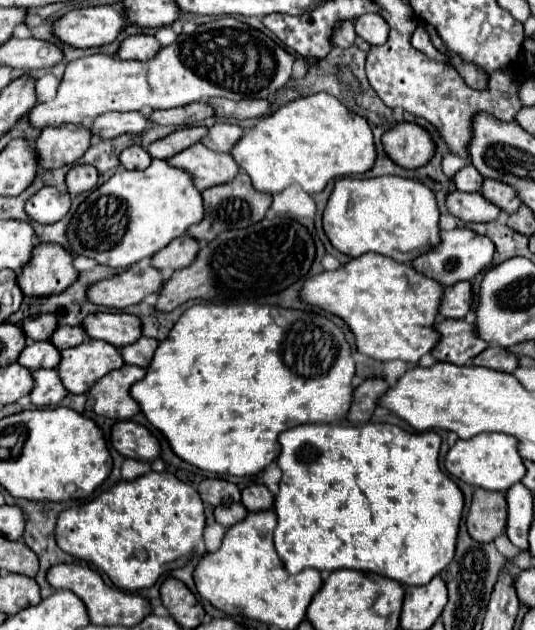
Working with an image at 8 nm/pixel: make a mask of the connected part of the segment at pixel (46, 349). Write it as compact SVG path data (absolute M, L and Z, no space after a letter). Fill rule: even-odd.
M31 341L25 351L19 355L19 363L29 367L31 371L47 367L55 369L61 361L61 351L53 347L51 341Z

